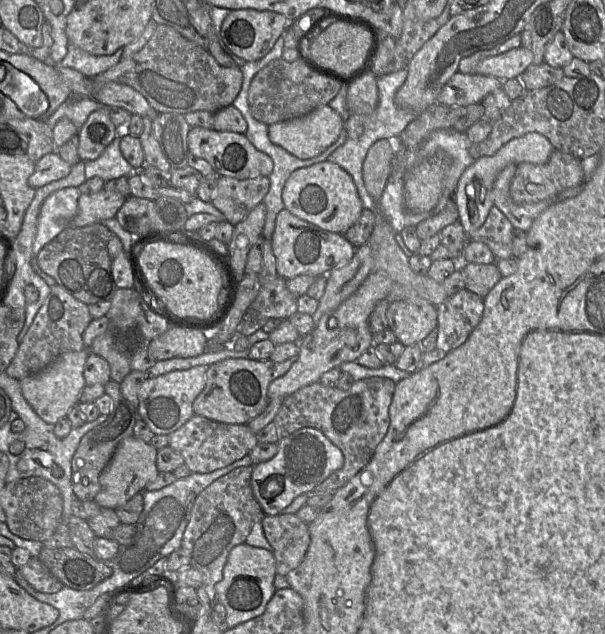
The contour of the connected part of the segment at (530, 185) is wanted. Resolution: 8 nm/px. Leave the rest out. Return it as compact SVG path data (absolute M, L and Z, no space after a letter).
M555 149L544 164L523 162L516 165L516 172L509 188L509 196L519 205L537 203L577 186L582 180L581 160Z

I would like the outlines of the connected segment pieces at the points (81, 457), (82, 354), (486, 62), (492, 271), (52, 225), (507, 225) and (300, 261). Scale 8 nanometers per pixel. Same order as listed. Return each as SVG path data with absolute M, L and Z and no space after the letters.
M110 380L104 385L104 390L105 393L112 399L111 412L108 415L100 415L99 417L106 416L104 421L83 435L71 460L71 482L73 492L75 497L82 501L94 500L94 497L100 490L100 473L110 461L119 443L124 439L133 436L135 423L138 419L140 419L138 410L122 395L120 391L120 383Z
M89 348L63 353L42 371L20 380L23 396L45 422L54 425L80 402L81 391L86 386L83 370L89 353Z
M521 46L484 59L476 67L475 74L493 76L501 81L520 78L533 65L533 60L532 50Z
M461 263L461 271L465 280L465 289L483 299L502 278L495 263Z
M67 187L53 192L43 202L37 225L37 233L33 242L31 265L34 271L50 286L56 281L43 272L36 262L36 255L41 248L53 240L62 230L71 226L78 211L78 187Z
M494 205L483 225L468 237L486 244L497 260L512 257L512 236L514 227L505 215Z
M286 208L276 217L271 244L276 257L277 273L285 279L298 275L327 275L333 268L350 261L356 250L343 234L321 229Z

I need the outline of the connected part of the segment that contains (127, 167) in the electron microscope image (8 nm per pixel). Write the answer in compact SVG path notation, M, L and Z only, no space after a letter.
M119 135L104 149L95 160L85 161L85 177L99 177L109 181L120 177L129 177L134 168L122 156L119 147Z

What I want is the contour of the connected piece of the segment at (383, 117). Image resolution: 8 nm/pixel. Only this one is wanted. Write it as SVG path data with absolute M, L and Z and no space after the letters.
M401 69L385 75L377 76L379 101L376 109L371 114L350 114L345 122L348 132L347 139L343 145L333 151L327 160L341 166L352 177L357 188L363 208L375 211L376 202L369 194L363 180L363 162L370 146L380 139L391 139L399 137L406 126L419 114L412 110L399 108L396 104L396 93L407 79L407 69Z

